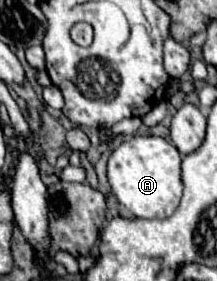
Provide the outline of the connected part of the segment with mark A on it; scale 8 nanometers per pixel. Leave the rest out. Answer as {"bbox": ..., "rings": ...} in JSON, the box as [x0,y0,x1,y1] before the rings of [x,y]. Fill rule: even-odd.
{"bbox":[107,136,181,220],"rings":[[[135,136],[131,140],[125,140],[119,148],[113,150],[107,162],[107,178],[119,204],[133,218],[163,220],[169,218],[181,202],[181,154],[171,142],[163,138]]]}

